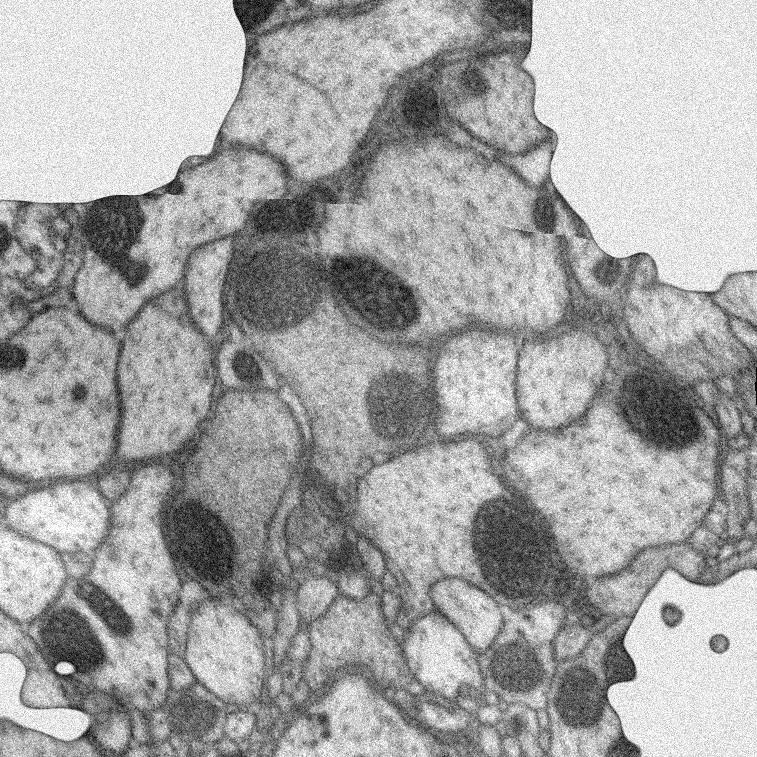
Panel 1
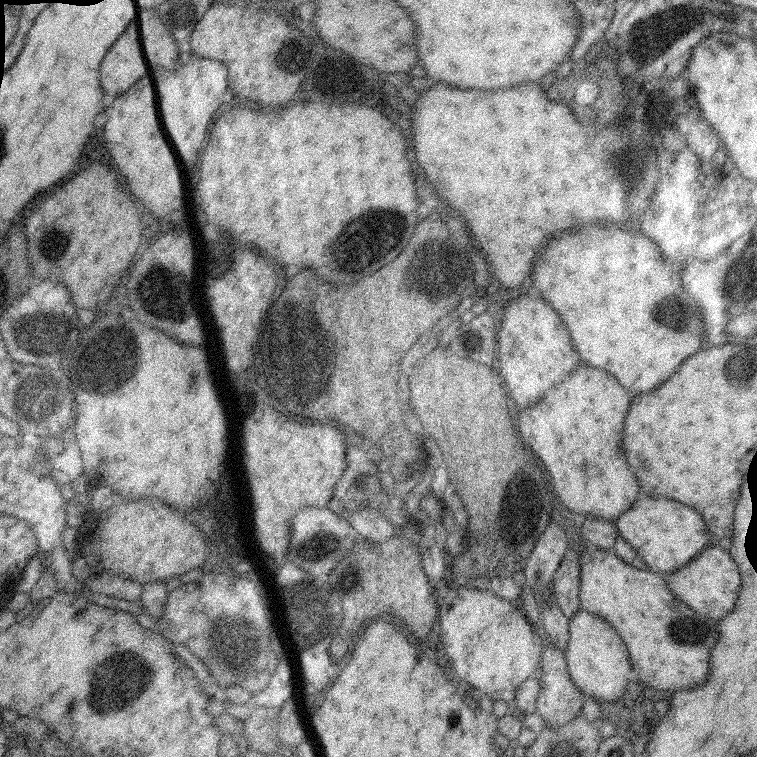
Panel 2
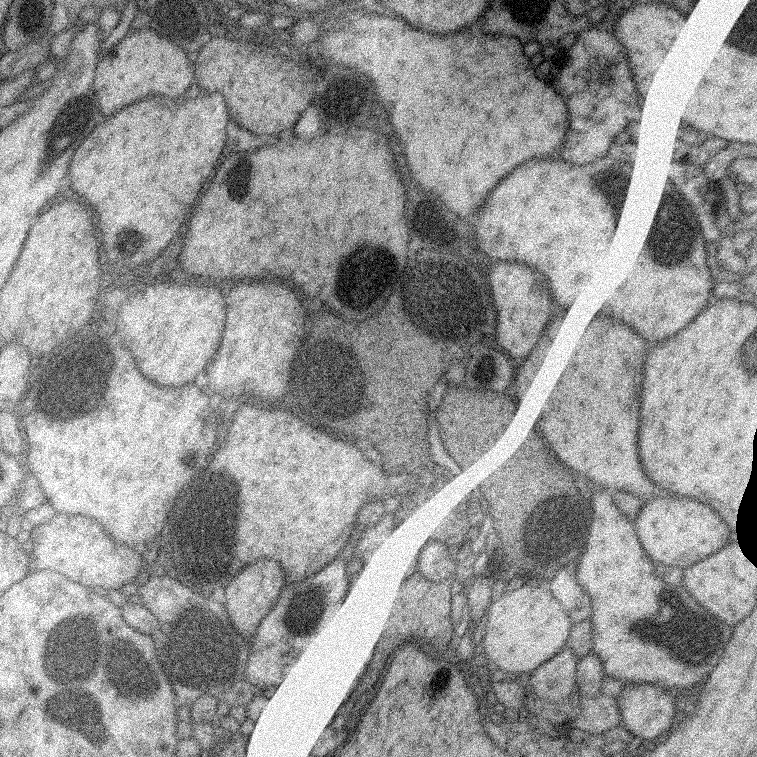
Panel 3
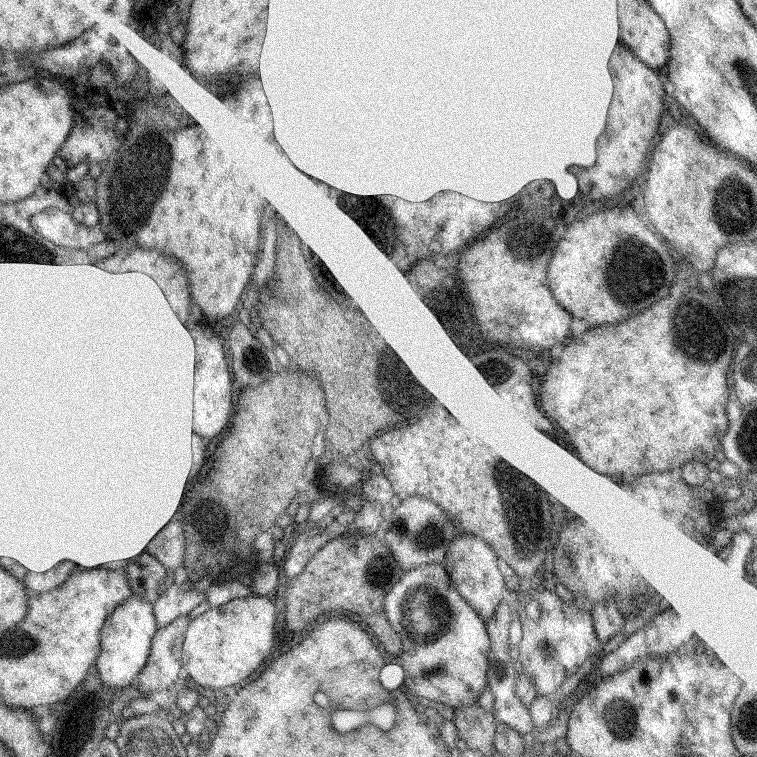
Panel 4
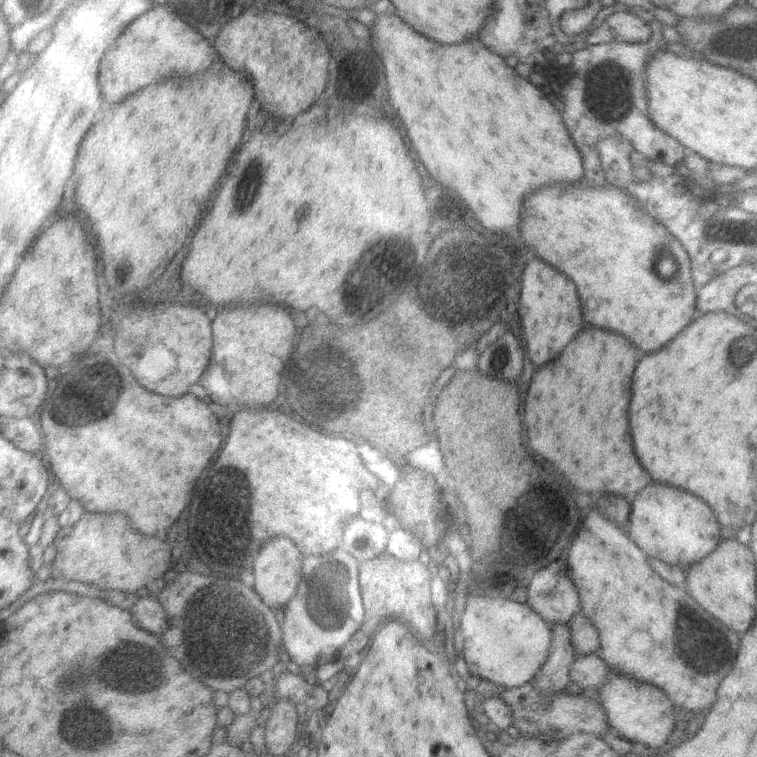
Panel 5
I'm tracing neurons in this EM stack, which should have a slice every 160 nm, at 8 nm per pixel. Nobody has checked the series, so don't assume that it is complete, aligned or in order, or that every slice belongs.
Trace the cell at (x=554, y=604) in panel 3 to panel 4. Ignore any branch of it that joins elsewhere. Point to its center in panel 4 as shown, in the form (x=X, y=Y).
(x=224, y=645)

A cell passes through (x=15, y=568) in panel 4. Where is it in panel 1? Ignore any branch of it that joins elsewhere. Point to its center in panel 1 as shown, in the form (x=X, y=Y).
(x=71, y=517)

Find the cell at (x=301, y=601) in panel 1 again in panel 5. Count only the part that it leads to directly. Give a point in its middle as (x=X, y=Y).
(x=402, y=545)

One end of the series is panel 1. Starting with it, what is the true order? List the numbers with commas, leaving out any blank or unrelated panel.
1, 3, 5, 2, 4

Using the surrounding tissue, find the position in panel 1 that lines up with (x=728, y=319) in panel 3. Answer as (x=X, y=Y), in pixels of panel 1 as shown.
(x=43, y=328)

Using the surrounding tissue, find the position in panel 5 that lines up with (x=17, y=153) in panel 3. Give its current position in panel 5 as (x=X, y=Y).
(x=11, y=170)

